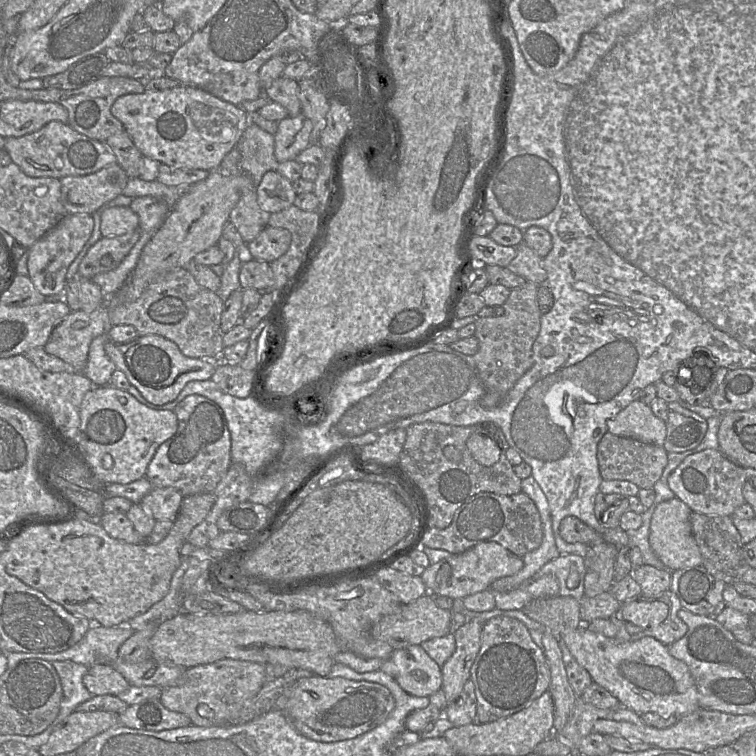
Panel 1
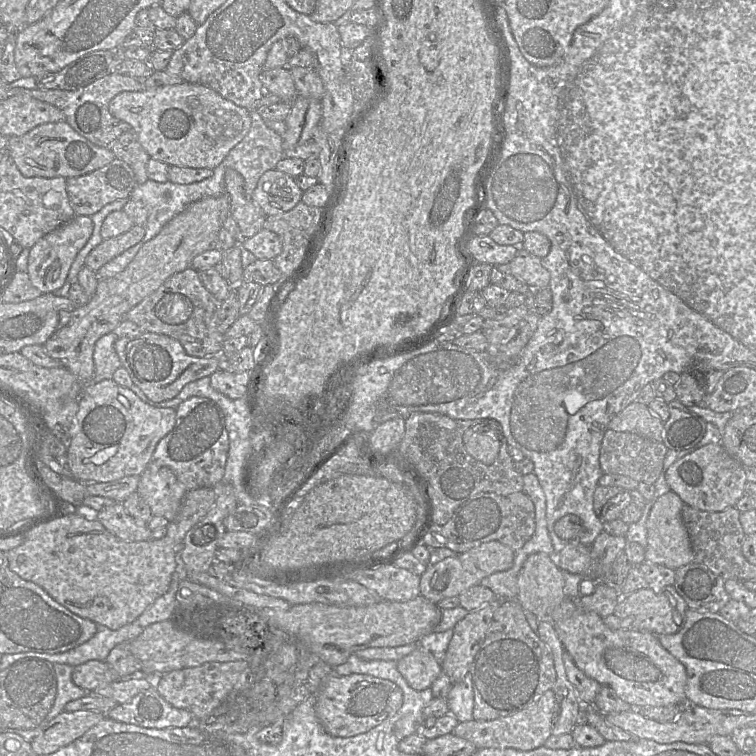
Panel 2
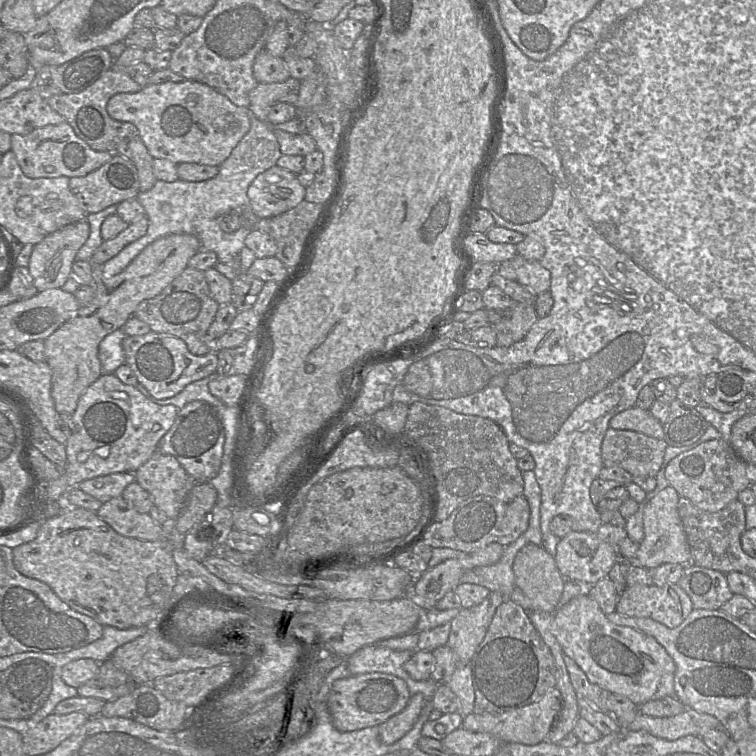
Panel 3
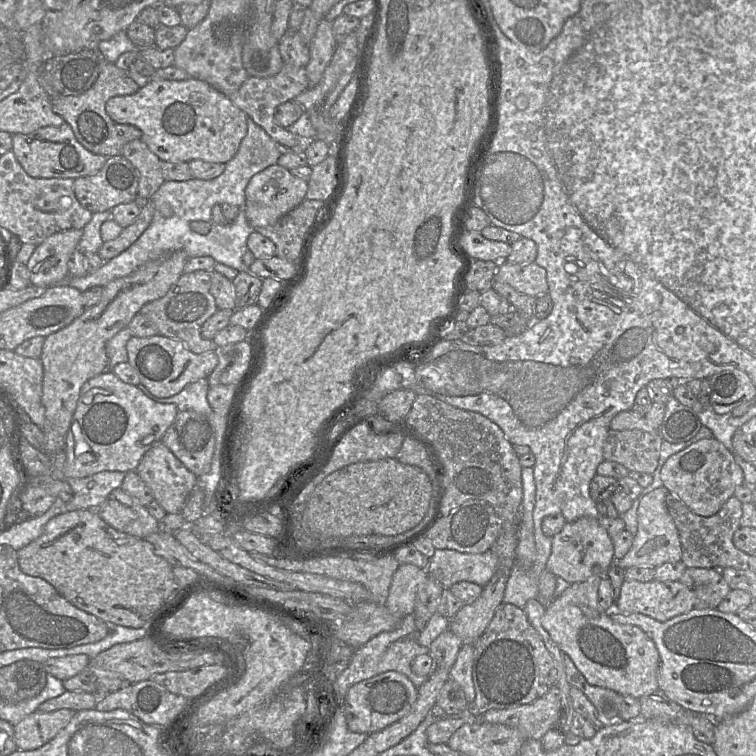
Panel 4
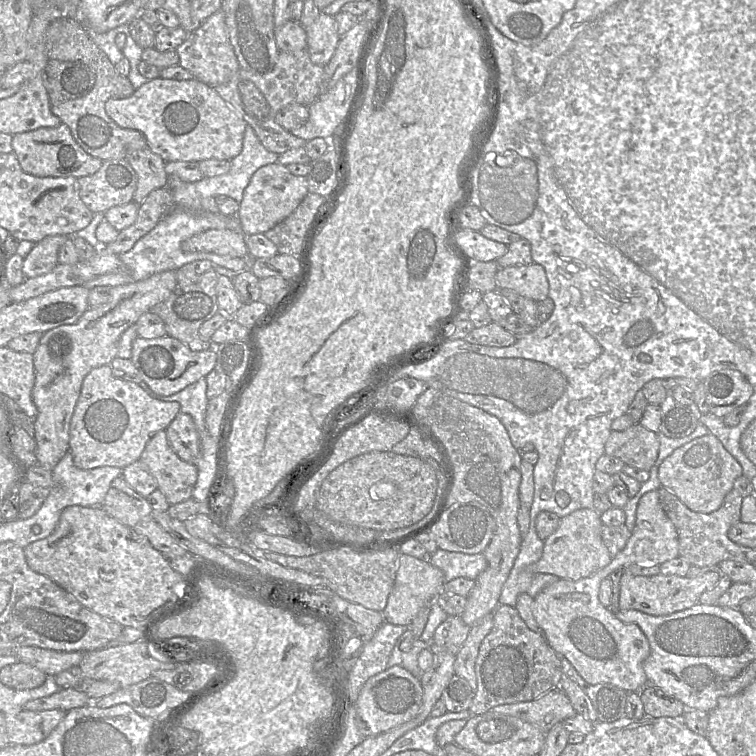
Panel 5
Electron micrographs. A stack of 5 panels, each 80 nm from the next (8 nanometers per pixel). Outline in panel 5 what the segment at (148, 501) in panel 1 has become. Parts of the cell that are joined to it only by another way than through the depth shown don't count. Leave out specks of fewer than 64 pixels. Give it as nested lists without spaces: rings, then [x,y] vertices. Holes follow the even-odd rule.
[[[158,431],[148,441],[139,459],[153,476],[158,490],[169,505],[192,498],[197,468],[182,461],[169,447],[165,431]]]

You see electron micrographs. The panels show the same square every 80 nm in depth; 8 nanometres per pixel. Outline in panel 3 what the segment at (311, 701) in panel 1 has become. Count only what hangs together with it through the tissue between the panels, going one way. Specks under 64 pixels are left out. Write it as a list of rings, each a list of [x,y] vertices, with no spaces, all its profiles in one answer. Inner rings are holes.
[[[365,673],[334,682],[328,696],[328,710],[334,727],[341,732],[379,726],[402,712],[411,699],[406,682],[386,673]]]

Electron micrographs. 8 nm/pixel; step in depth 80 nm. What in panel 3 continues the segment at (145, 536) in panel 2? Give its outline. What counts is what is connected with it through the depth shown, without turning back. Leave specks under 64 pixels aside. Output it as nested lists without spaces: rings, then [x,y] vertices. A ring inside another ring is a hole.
[[[122,496],[103,503],[96,514],[122,536],[147,542],[168,540],[164,538],[162,525],[157,524],[149,513],[141,514],[131,508]]]

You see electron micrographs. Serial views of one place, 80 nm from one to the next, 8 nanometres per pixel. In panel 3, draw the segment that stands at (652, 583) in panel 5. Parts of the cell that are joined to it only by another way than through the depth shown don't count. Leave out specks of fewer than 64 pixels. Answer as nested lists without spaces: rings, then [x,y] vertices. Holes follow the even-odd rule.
[[[678,584],[627,586],[619,595],[616,612],[655,620],[668,628],[679,626],[694,609]]]

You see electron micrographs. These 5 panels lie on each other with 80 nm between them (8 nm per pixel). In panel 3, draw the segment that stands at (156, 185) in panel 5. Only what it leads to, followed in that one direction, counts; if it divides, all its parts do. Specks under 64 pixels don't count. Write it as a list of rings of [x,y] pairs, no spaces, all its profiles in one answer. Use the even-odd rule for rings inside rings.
[[[139,136],[122,140],[118,144],[115,153],[135,165],[138,172],[140,192],[147,192],[154,186],[157,181],[153,172],[154,158]]]

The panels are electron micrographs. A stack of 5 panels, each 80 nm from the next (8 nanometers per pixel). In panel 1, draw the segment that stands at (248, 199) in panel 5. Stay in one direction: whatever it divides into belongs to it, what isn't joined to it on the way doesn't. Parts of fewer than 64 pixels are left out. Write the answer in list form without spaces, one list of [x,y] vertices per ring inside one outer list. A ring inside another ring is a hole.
[[[276,170],[263,175],[256,193],[259,206],[271,214],[293,205],[297,196],[292,182]]]

